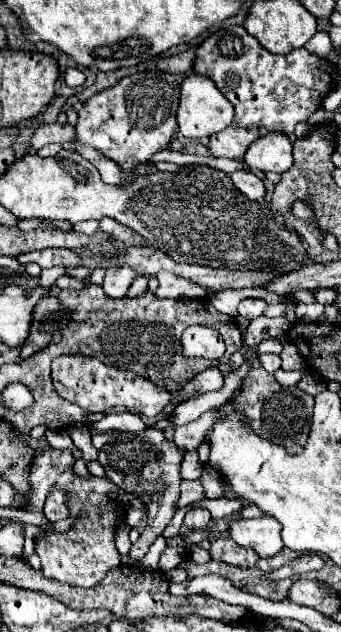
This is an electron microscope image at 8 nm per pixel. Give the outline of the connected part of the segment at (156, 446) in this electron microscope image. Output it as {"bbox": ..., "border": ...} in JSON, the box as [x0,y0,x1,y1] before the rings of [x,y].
{"bbox":[99,427,183,563],"border":[[[145,427],[141,433],[119,433],[99,451],[99,463],[105,467],[107,477],[123,491],[131,491],[131,483],[151,481],[151,487],[147,485],[137,487],[137,493],[141,495],[149,513],[147,513],[147,525],[141,531],[139,541],[129,551],[129,557],[135,563],[139,563],[145,557],[149,545],[163,533],[165,525],[171,521],[175,513],[175,501],[179,499],[179,483],[181,483],[181,475],[179,475],[181,461],[183,461],[183,451],[177,449],[173,441],[167,441],[163,431],[155,427]]]}

